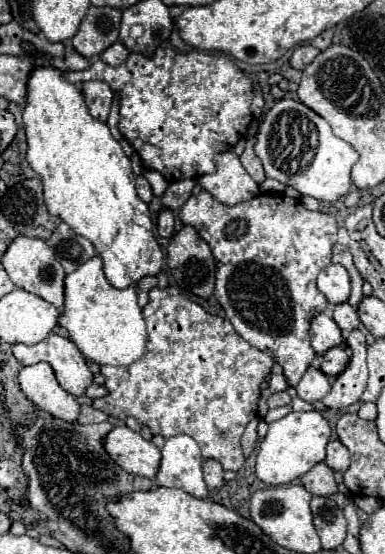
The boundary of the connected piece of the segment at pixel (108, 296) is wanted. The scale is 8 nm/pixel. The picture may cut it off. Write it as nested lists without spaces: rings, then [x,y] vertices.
[[[94,256],[78,266],[66,276],[64,284],[66,304],[60,316],[60,326],[70,332],[70,340],[78,346],[86,360],[96,364],[130,366],[144,354],[148,336],[142,310],[138,306],[136,286],[128,286],[124,290],[114,288],[104,276],[100,256]]]

